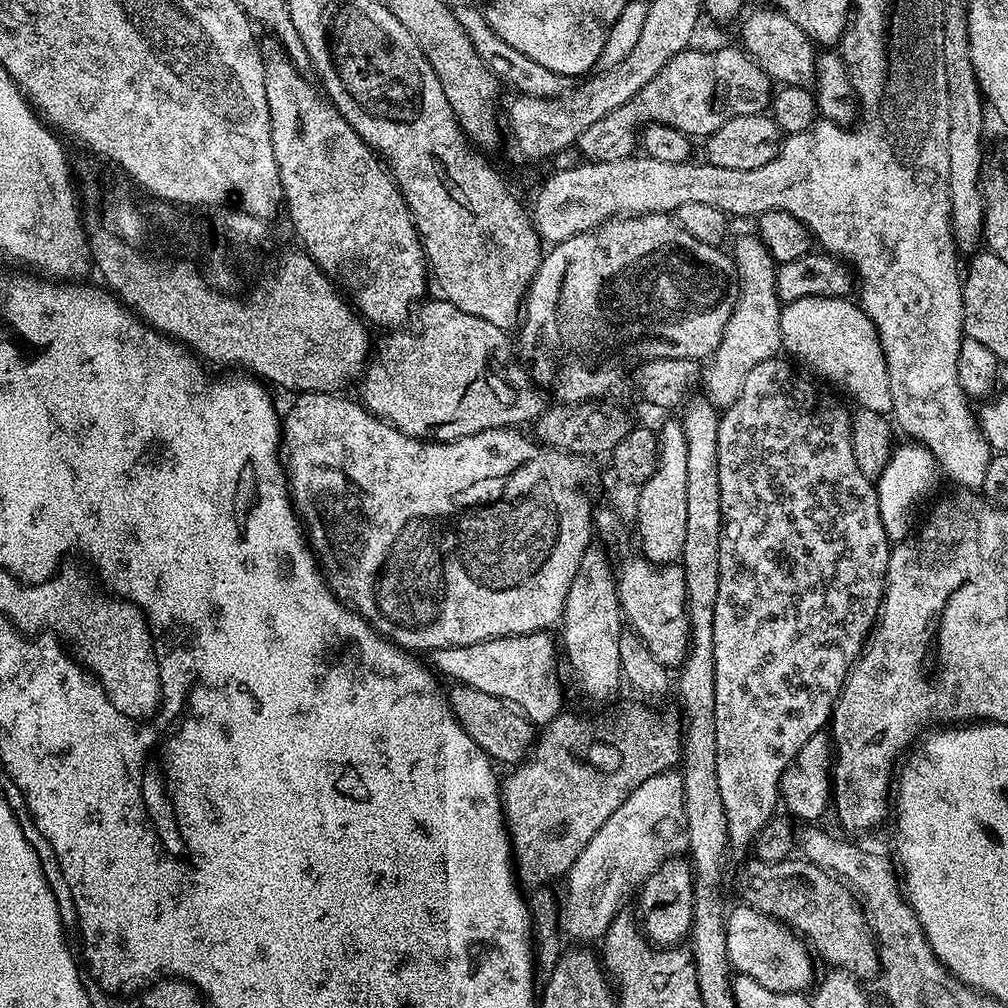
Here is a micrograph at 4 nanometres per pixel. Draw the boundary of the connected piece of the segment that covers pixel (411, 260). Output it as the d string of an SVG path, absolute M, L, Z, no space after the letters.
M268 38L268 41L266 42L263 41L262 55L264 58L264 77L266 78L266 106L270 106L270 138L272 139L272 145L274 146L274 158L278 162L278 174L280 175L280 185L282 186L282 190L284 191L284 198L283 198L282 204L283 204L283 207L286 209L286 212L288 208L288 220L290 223L292 223L292 228L294 231L296 231L297 238L300 239L302 243L304 243L304 244L301 244L303 251L307 252L308 255L311 256L312 259L315 260L316 263L319 264L320 267L323 268L325 271L332 272L334 271L333 270L334 268L342 268L344 266L346 266L348 271L350 272L354 271L354 274L357 280L356 300L360 308L358 304L357 304L357 307L358 307L359 313L363 316L363 319L367 321L369 325L372 325L372 324L392 324L388 326L403 325L400 323L402 323L403 320L407 318L408 311L410 311L412 308L412 303L414 303L413 304L413 308L414 308L414 305L417 302L423 301L425 299L424 291L426 291L428 288L428 280L430 284L430 265L429 265L427 256L424 255L424 241L421 237L420 232L418 231L418 229L416 229L415 222L412 221L412 212L408 208L407 202L404 200L404 195L400 193L399 188L397 188L396 186L395 179L393 179L393 177L390 175L387 167L385 167L385 165L381 163L381 161L378 159L377 153L373 152L372 149L368 147L368 143L366 143L366 141L363 140L363 138L361 138L361 136L358 135L358 133L356 133L355 130L353 130L353 128L351 128L349 124L344 121L344 119L342 118L342 114L337 110L335 105L333 105L331 102L325 99L325 97L321 95L321 93L318 91L318 88L317 88L318 93L316 93L315 86L312 85L311 82L308 81L307 78L304 77L302 73L300 73L303 71L301 71L301 69L296 65L296 63L294 63L294 61L289 58L288 53L285 52L284 49L280 47L280 43L278 43L278 41L276 41L274 38Z

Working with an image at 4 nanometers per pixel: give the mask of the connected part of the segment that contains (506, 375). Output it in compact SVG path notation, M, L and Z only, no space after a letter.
M437 298L437 300L430 300L431 299L419 305L419 308L421 307L420 333L392 330L389 331L392 332L389 336L381 338L380 345L378 345L377 348L375 345L374 360L377 360L380 364L375 364L375 362L369 363L366 371L363 373L362 379L359 381L359 384L361 383L361 397L359 396L359 399L366 405L368 411L374 413L375 416L379 416L380 419L388 421L389 424L394 425L398 431L405 432L408 436L414 436L418 440L427 440L429 442L461 440L470 434L478 434L483 428L528 426L537 420L546 407L546 401L544 401L545 393L534 383L531 375L526 371L525 365L523 368L523 366L516 361L516 356L512 353L512 344L508 341L509 333L503 328L494 326L494 322L486 322L474 314L468 314L466 310L460 310L458 306L454 306L446 299Z

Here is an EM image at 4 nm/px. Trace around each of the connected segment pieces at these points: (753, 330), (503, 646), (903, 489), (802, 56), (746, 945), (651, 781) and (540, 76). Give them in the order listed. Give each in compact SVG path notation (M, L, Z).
M755 231L738 237L736 245L730 248L730 255L738 270L738 302L730 314L730 322L726 322L722 342L710 357L712 365L709 368L707 365L702 376L703 391L717 410L734 406L734 402L738 402L738 394L742 394L742 386L746 386L746 377L750 375L750 370L754 370L758 362L773 359L782 348L782 301L776 285L778 265L775 258Z
M545 630L517 636L499 636L466 646L434 648L430 652L430 664L441 677L449 676L449 681L474 686L474 690L482 690L482 694L494 694L494 698L507 700L523 712L533 725L543 726L560 715L560 703L564 700L560 680L556 677L558 644L554 636L552 641L551 635L551 631Z
M919 442L897 443L892 449L890 462L875 481L878 510L882 514L882 524L886 526L889 541L908 539L917 523L916 511L924 504L924 499L936 488L936 479L941 479L940 465L934 454Z
M779 7L751 8L743 13L739 21L739 43L743 51L747 52L777 85L811 89L816 83L817 45L812 43L797 24L790 22L788 15L780 11Z
M740 902L737 905L733 912L731 909L727 913L724 922L726 950L733 969L739 975L750 976L775 992L804 992L811 989L814 976L812 980L809 945L781 920L762 914L749 904Z
M669 770L662 774L654 774L654 778L646 778L638 790L602 822L602 830L586 842L586 850L578 854L574 866L566 874L568 880L568 893L562 896L562 907L560 908L560 926L565 937L573 936L576 942L599 941L606 934L610 922L617 912L625 907L624 899L633 895L634 889L643 884L645 878L654 874L662 862L679 857L688 852L688 822L686 810L684 809L684 781L681 773Z
M457 3L454 11L462 30L466 30L466 38L470 38L470 43L474 45L478 58L482 58L485 66L507 87L509 84L513 88L513 93L531 96L534 99L550 99L553 96L560 96L569 87L569 77L558 74L554 70L546 70L546 66L534 62L534 58L526 58L526 54L514 50L514 46L502 42L502 37L494 31L494 26L490 26L487 15L481 9L479 12L468 4Z

